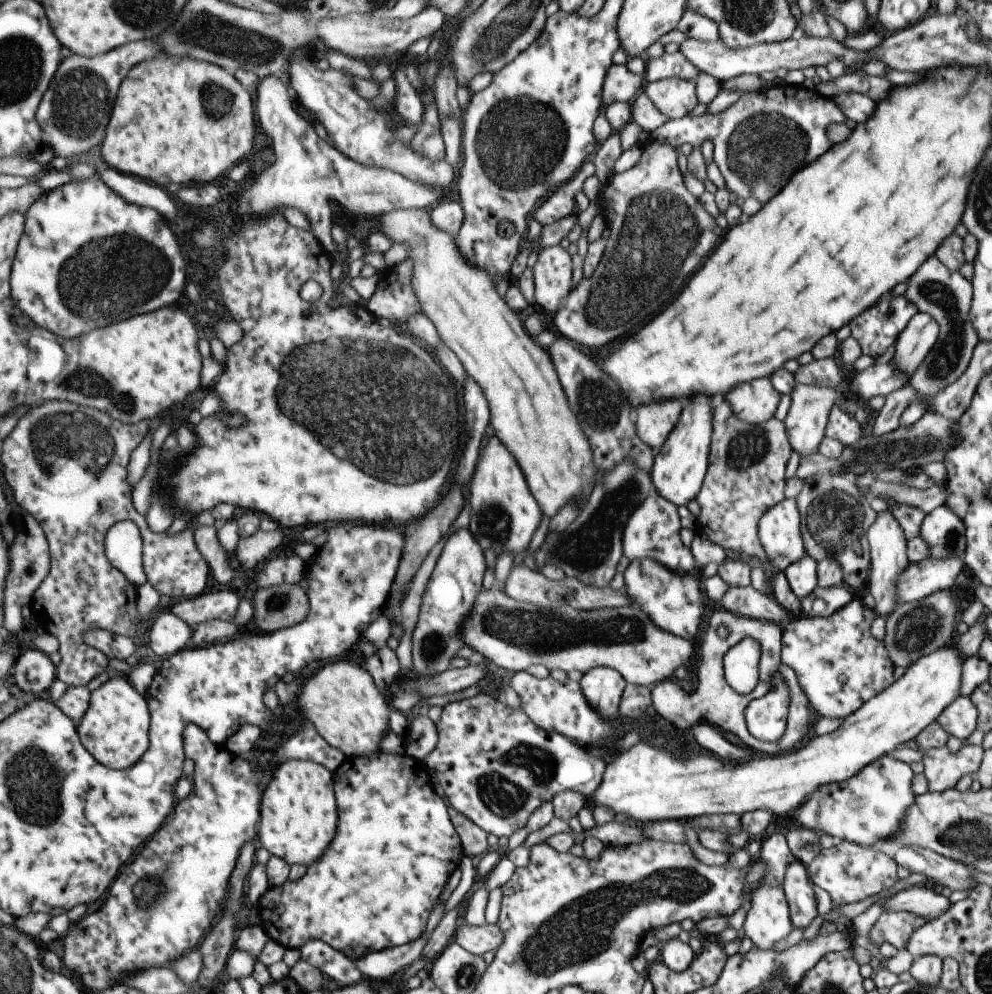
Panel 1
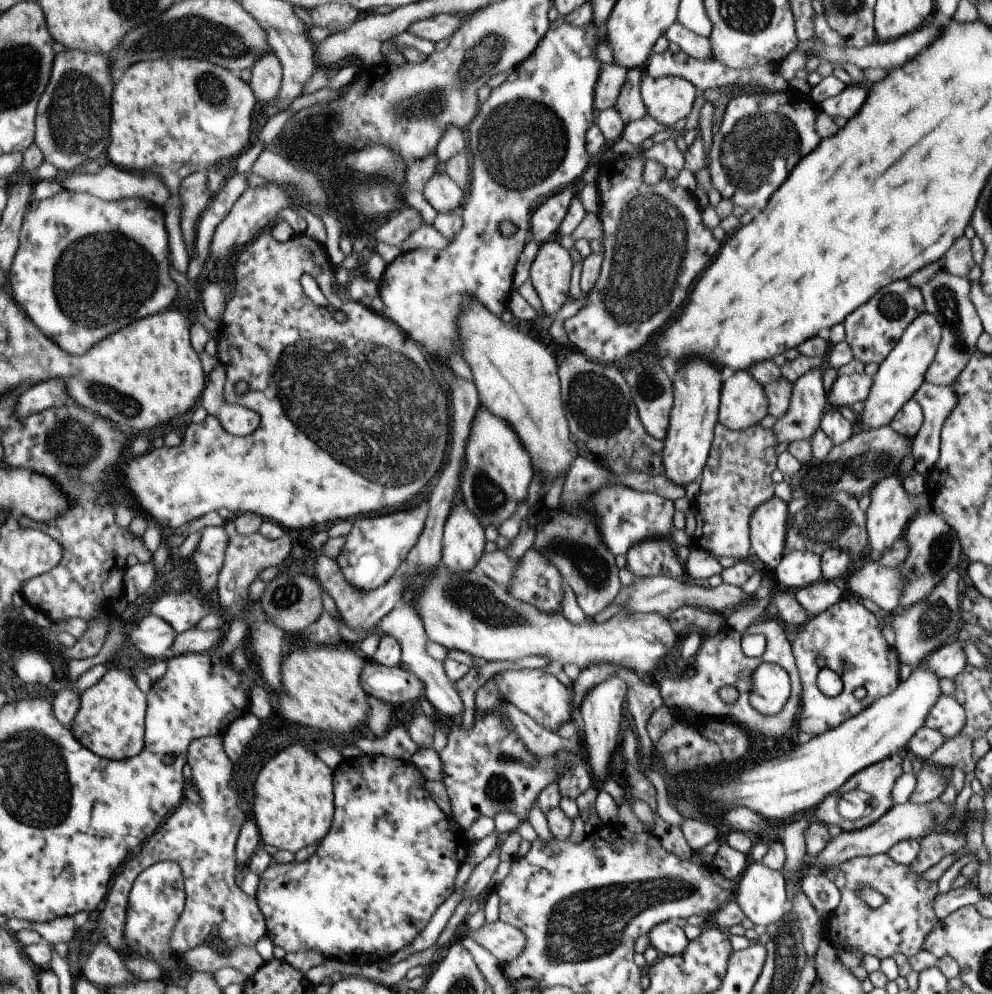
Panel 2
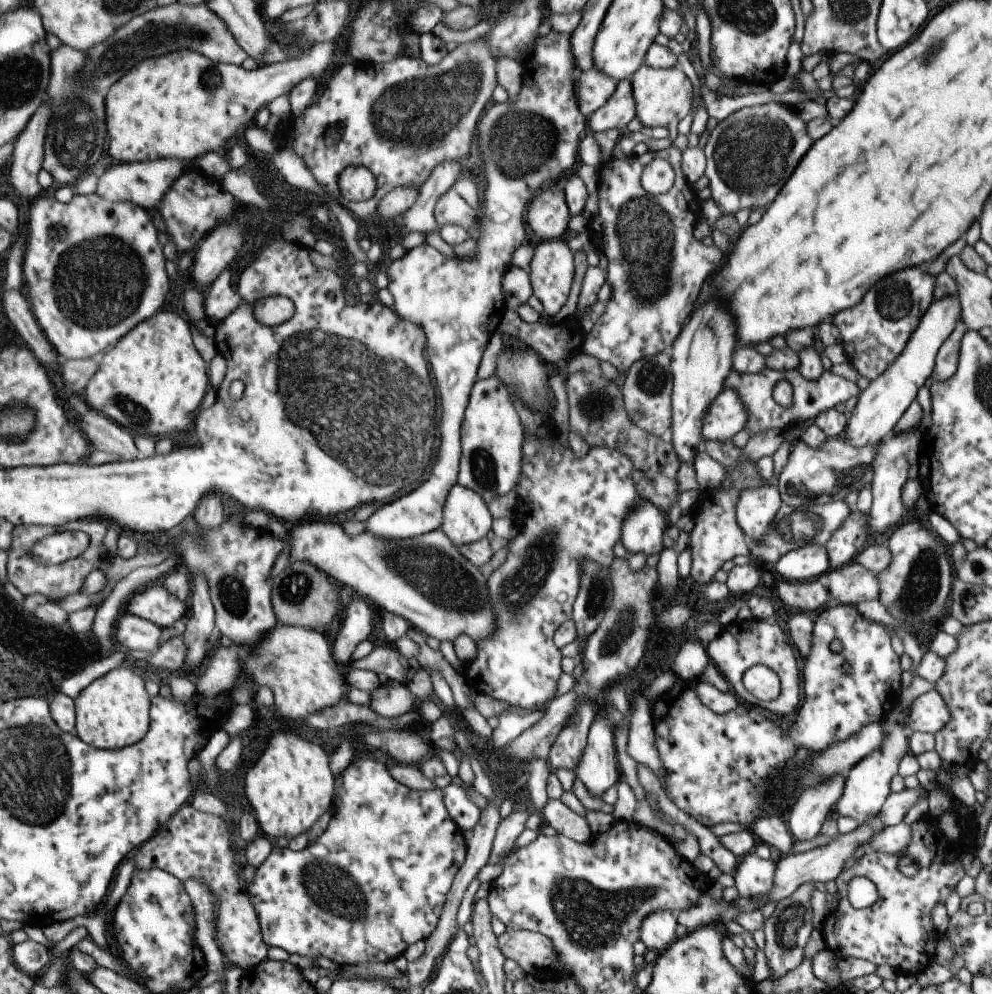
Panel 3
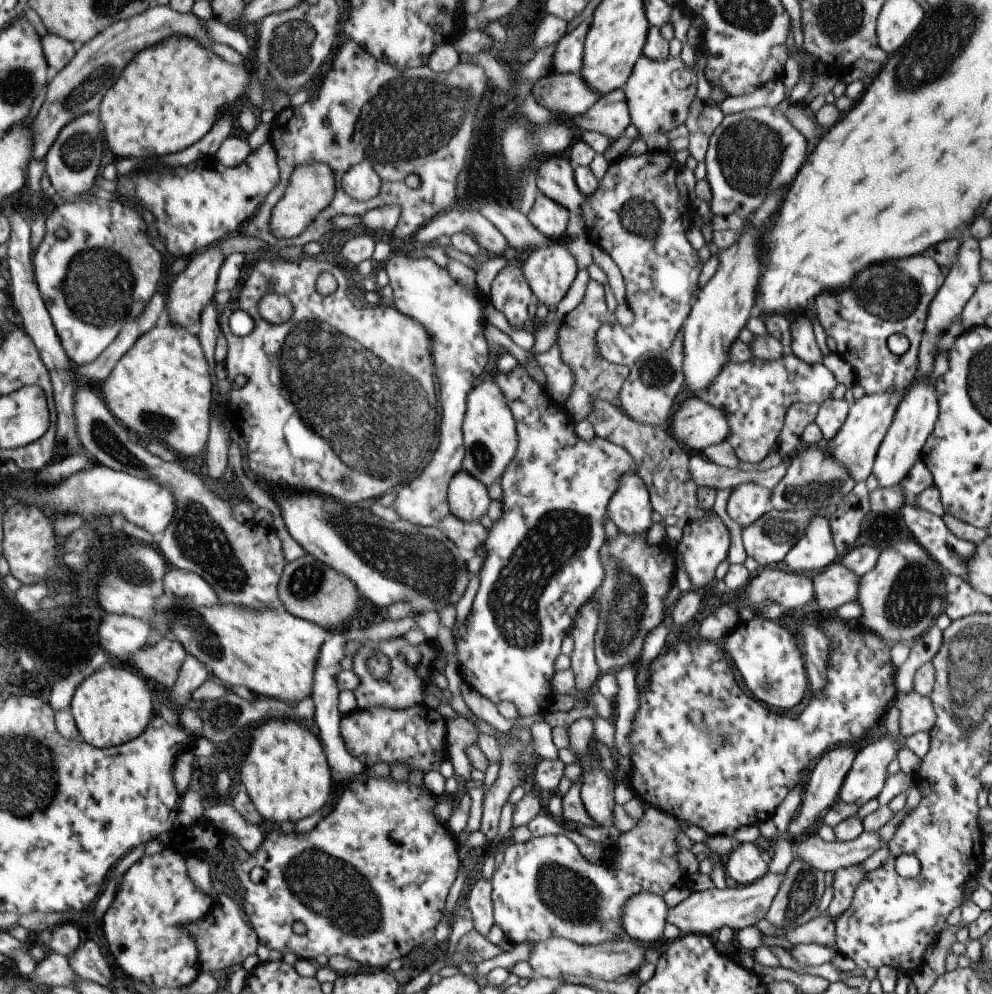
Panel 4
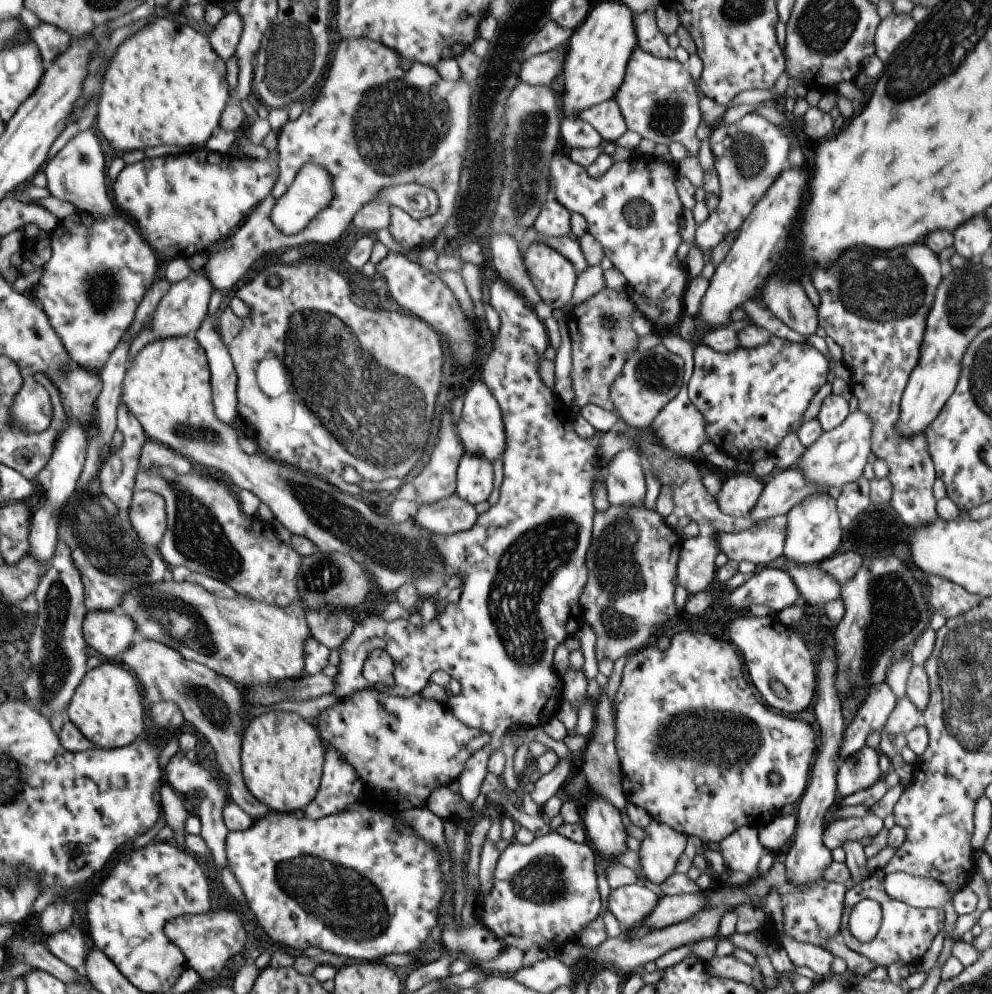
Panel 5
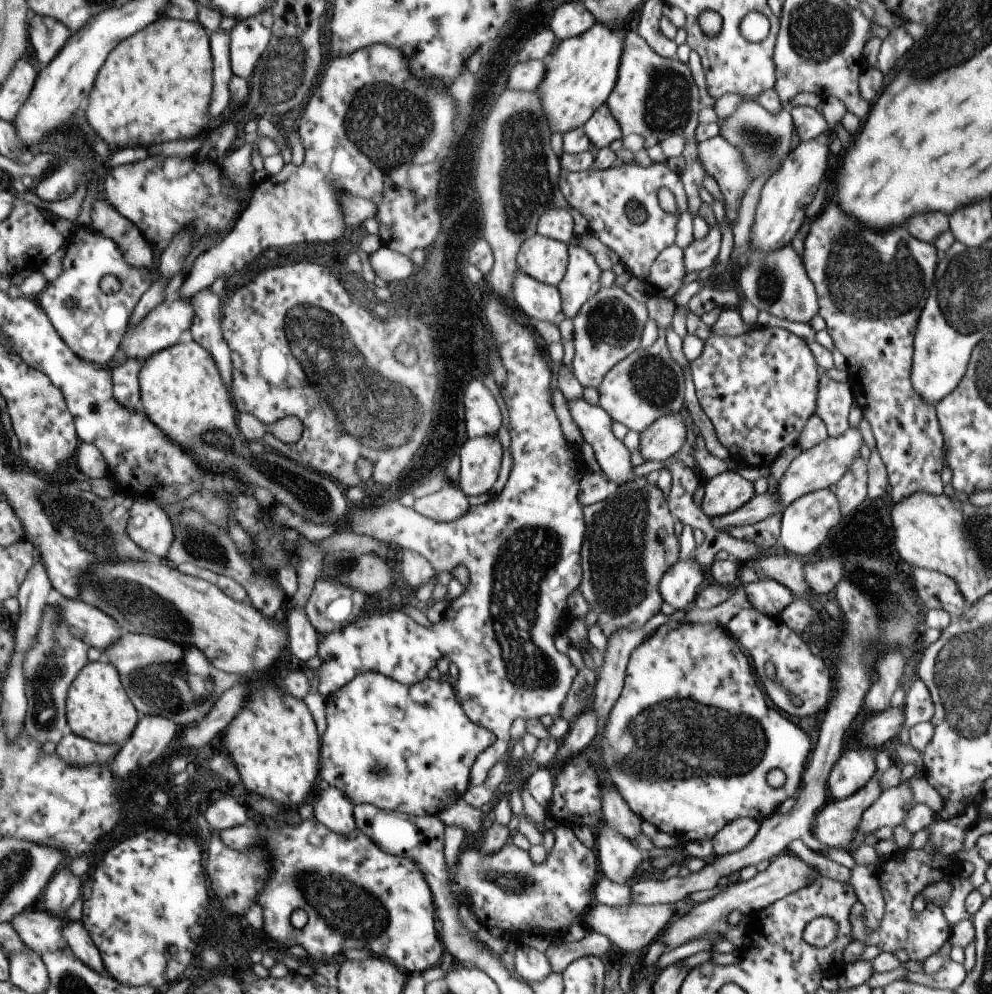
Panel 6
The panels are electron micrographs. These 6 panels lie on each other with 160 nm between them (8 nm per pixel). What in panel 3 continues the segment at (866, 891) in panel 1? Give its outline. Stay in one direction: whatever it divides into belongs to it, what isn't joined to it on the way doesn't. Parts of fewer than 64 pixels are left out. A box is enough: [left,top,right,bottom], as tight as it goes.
[821,799,975,975]

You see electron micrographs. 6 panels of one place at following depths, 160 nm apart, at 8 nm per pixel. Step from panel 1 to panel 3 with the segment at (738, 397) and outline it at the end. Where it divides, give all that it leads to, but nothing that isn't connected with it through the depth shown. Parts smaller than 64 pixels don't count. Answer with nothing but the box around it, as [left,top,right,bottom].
[700,389,744,441]

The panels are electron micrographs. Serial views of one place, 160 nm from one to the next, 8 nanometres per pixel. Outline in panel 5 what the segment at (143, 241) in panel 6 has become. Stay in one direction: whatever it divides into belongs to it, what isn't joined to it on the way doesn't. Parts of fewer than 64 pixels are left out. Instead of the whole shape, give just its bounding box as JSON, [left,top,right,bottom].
[43,126,115,218]

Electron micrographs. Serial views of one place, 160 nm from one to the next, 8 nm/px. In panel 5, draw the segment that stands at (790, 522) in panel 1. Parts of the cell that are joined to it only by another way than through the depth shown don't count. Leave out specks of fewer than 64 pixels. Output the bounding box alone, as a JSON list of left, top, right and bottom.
[714,475,764,517]

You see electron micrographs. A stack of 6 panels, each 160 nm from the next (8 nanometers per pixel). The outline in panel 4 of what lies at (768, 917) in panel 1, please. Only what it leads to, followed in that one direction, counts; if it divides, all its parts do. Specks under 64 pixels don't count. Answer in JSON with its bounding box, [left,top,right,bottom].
[723,842,767,886]

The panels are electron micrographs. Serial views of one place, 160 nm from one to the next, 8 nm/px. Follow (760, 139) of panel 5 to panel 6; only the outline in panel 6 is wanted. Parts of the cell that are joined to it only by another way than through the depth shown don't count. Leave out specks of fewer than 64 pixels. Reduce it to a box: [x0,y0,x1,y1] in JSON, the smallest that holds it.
[682,135,753,274]

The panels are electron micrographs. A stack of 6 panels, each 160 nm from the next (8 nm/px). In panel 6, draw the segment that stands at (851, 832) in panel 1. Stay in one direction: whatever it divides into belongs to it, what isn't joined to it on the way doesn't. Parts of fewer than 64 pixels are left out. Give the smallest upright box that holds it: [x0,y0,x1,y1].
[826,747,875,800]

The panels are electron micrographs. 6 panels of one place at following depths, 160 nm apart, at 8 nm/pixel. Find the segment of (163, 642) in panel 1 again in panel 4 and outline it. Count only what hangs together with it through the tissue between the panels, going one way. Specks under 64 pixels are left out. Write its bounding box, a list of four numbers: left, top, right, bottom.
[98,613,153,659]

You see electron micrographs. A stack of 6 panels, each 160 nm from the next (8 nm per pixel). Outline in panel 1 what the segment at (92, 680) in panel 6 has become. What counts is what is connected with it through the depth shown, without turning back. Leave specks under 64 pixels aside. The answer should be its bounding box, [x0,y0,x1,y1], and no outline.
[79,674,152,769]

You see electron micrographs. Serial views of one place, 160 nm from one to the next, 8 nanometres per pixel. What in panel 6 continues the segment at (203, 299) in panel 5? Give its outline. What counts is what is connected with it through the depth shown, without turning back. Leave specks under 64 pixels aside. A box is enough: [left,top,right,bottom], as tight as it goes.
[120,298,194,362]

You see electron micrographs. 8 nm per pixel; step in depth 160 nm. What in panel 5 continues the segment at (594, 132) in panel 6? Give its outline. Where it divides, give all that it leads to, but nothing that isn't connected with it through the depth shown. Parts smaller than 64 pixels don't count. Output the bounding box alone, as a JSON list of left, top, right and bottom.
[575,99,627,144]

